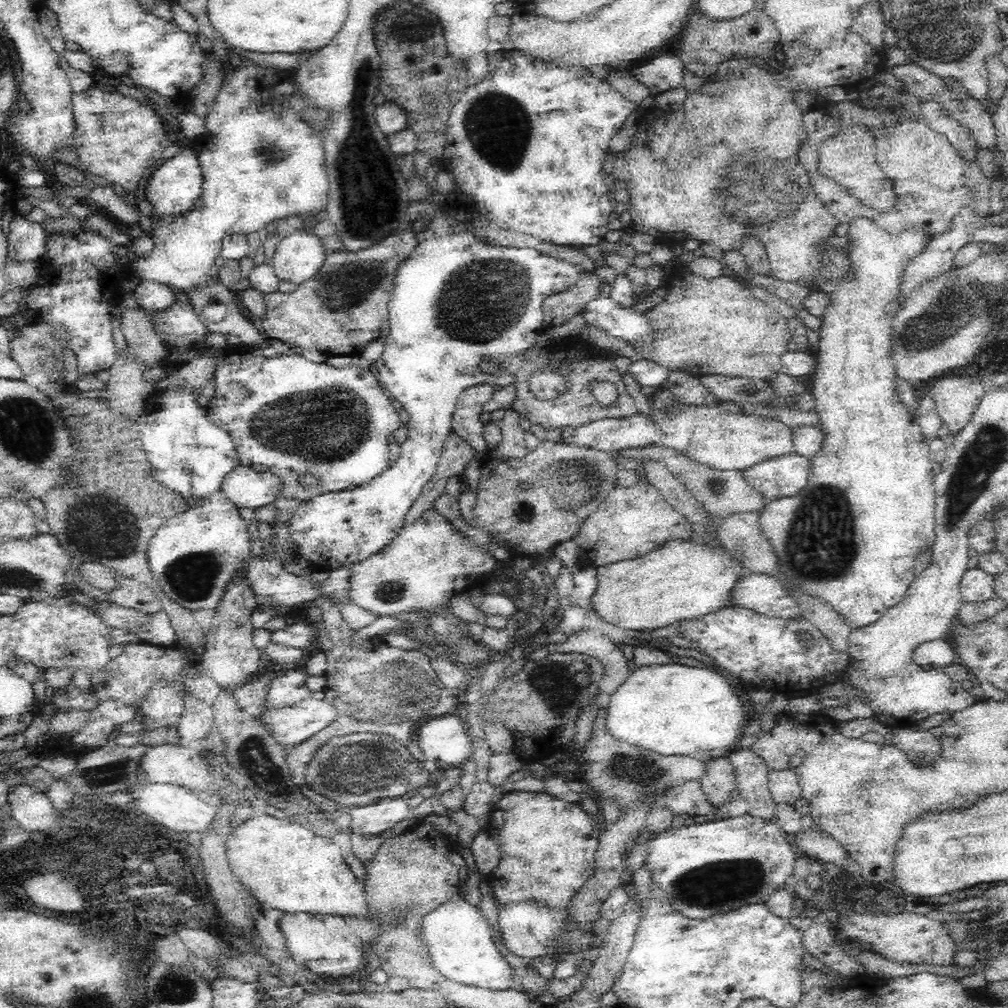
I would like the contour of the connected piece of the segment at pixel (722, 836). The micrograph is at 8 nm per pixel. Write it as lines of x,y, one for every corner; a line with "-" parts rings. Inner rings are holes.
740,813
728,819
670,827
652,833
646,840
644,868
650,874
651,882
676,911
686,918
708,922
716,916
726,916
746,906
764,904
773,892
787,886
786,878
791,876
798,857
790,846
788,835
778,823
766,822
749,813

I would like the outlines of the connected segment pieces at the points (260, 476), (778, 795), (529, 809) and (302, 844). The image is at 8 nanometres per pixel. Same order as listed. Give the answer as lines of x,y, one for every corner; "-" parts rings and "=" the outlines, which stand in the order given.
239,464
224,474
219,490
219,496
238,509
273,503
280,496
279,482
271,472
260,473
=
792,769
770,770
767,774
767,789
777,804
801,804
801,788
=
514,791
506,793
496,804
488,819
487,835
500,845
502,860
488,876
494,898
499,904
513,900
540,899
550,905
564,906
572,900
595,872
595,854
602,828
592,820
578,801
558,798
548,792
=
252,814
228,834
225,846
236,880
264,908
276,908
284,913
366,914
365,888
344,864
338,848
325,838
314,836
309,828
286,818

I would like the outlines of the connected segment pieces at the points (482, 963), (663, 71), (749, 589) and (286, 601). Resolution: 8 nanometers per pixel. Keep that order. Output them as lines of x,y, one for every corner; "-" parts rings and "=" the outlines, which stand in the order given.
452,898
423,918
422,937
430,945
434,965
448,978
488,990
519,989
514,976
515,967
498,951
496,943
490,938
490,927
479,907
464,902
464,898
=
662,54
640,66
634,63
614,68
592,66
588,72
592,77
608,85
613,84
613,77
614,79
619,75
628,77
648,88
654,96
680,86
683,83
683,69
685,68
682,62
674,54
=
752,574
738,579
730,590
728,606
743,608
767,617
796,617
796,603
786,598
786,591
767,576
=
263,542
262,556
253,556
250,560
250,583
256,596
268,596
272,598
276,604
280,606
305,606
309,602
326,601
330,605
334,605
340,609
342,606
354,605
355,601
352,597
350,572
345,570
338,570
332,572
326,580
304,580
298,578
294,574
288,574
278,560
273,543

